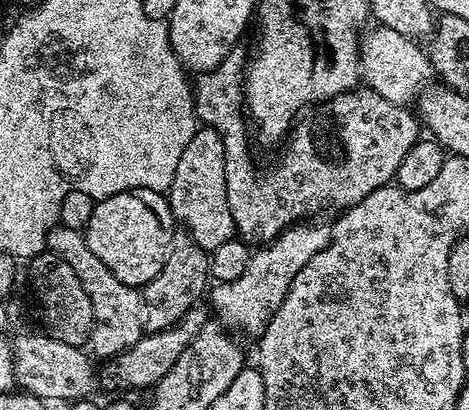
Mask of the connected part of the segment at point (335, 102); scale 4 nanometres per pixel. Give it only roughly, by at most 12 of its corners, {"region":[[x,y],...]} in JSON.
{"region":[[244,60],[193,82],[224,143],[228,207],[261,247],[397,178],[420,139],[405,105],[350,91],[246,146]]}

